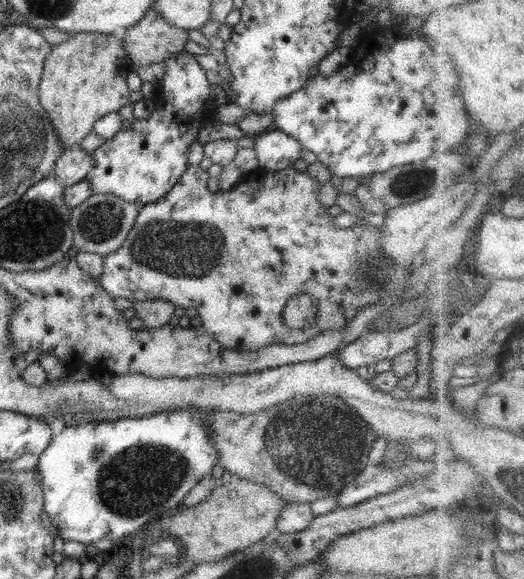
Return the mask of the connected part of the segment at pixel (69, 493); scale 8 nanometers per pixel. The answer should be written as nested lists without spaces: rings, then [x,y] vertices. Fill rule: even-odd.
[[[165,411],[142,417],[125,417],[105,422],[86,422],[66,425],[64,430],[53,436],[49,446],[38,456],[36,470],[40,474],[40,484],[44,496],[44,510],[49,515],[53,526],[65,541],[81,542],[88,545],[103,538],[118,542],[123,536],[141,529],[145,524],[159,518],[167,518],[182,507],[182,501],[201,479],[211,475],[211,470],[218,465],[218,450],[211,438],[212,432],[207,428],[208,422],[201,413],[193,411]]]

